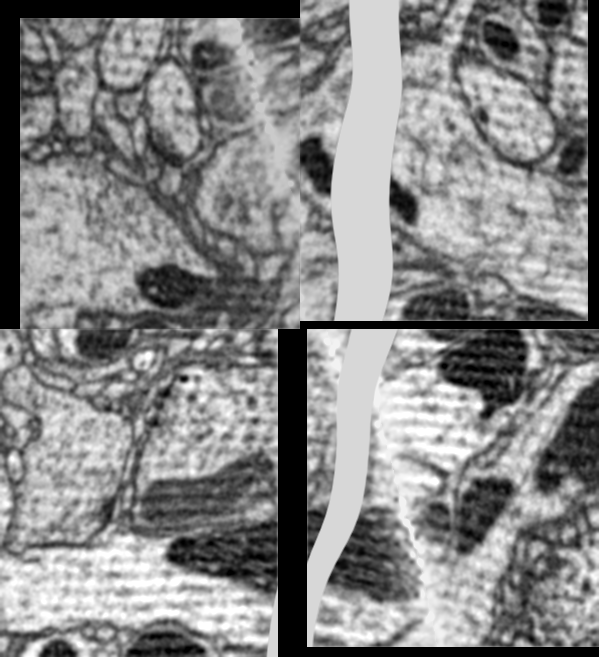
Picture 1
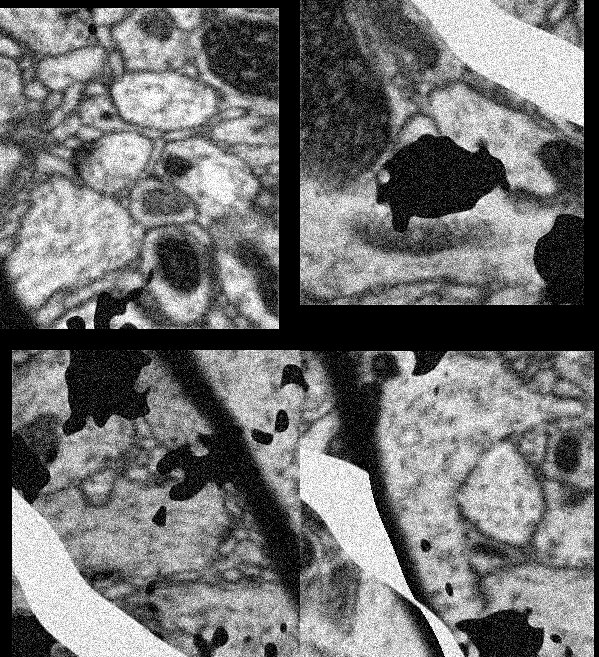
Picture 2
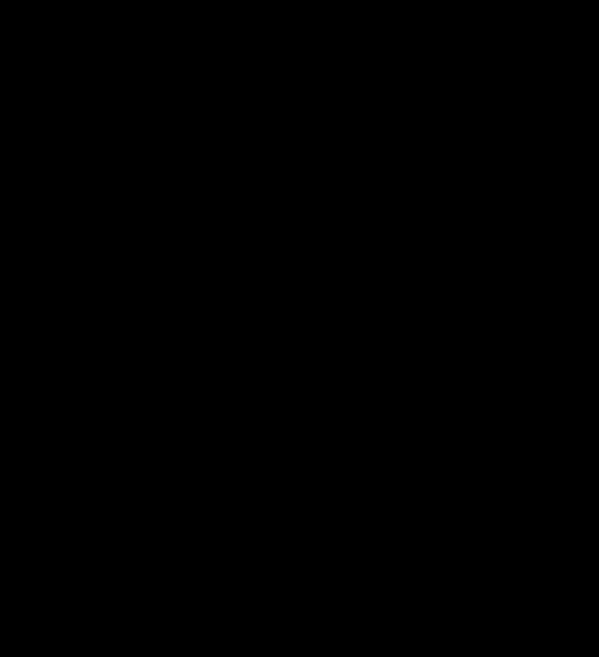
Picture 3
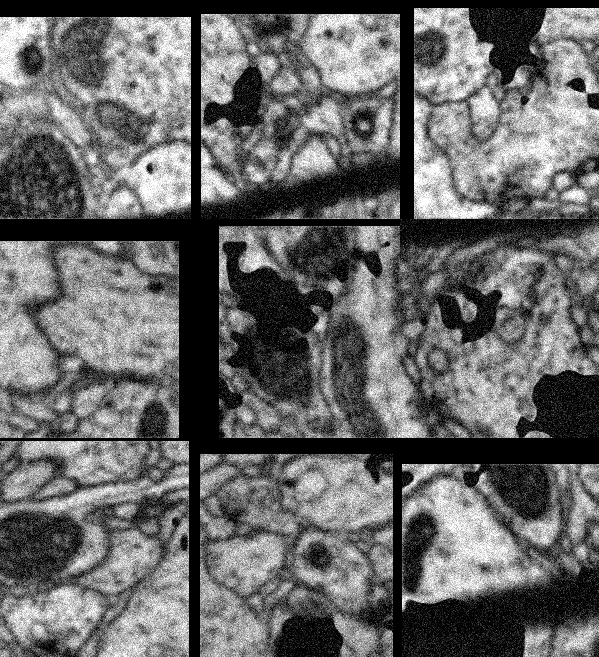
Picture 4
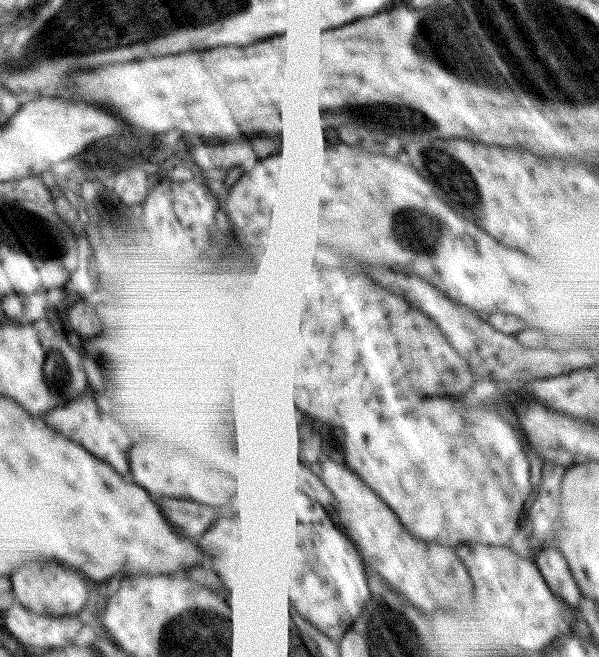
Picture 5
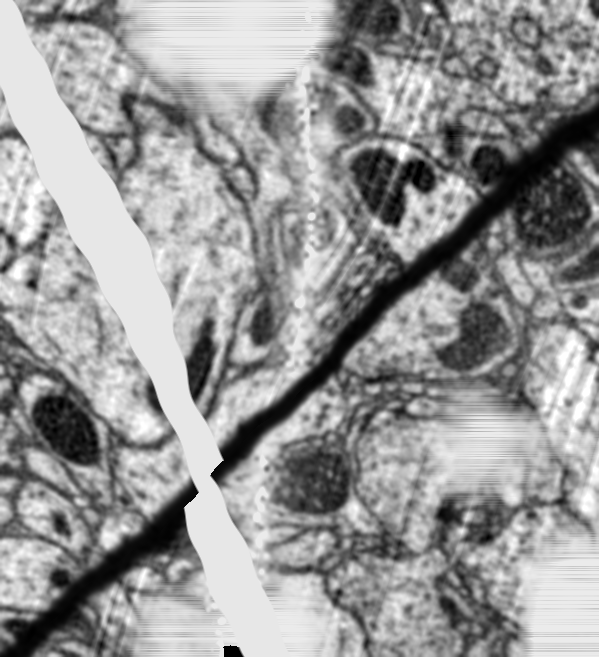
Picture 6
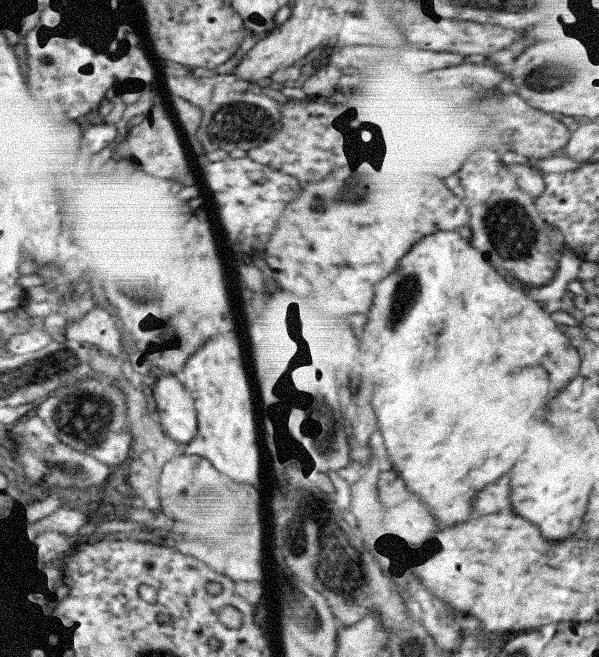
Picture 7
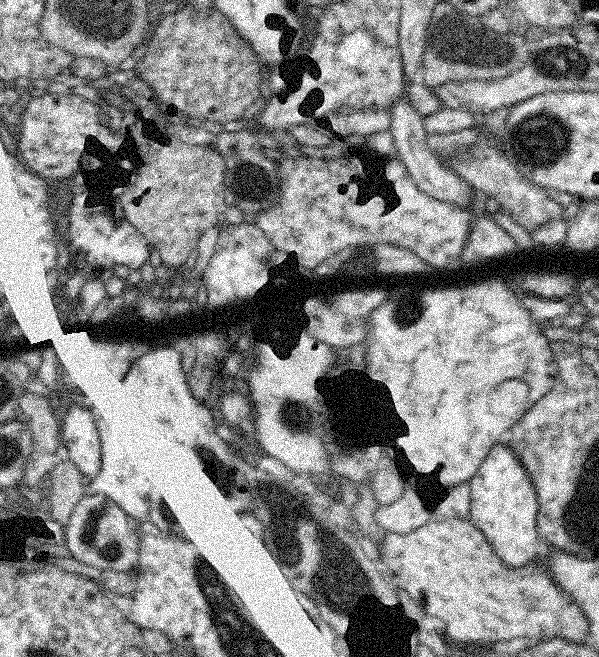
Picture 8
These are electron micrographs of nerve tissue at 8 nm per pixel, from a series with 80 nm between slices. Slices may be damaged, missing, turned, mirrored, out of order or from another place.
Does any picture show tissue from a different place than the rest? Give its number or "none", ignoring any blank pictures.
5

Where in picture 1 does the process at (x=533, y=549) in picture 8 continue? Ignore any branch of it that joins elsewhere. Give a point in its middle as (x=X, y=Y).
(x=508, y=113)

